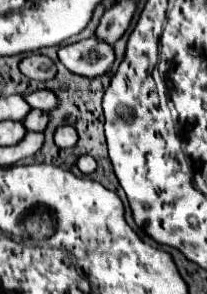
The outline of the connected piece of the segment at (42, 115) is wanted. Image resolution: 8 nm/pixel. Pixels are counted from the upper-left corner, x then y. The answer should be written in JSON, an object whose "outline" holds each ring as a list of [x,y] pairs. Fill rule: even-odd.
{"outline":[[[32,110],[32,112],[30,112],[22,122],[24,122],[26,130],[30,130],[30,132],[44,132],[46,126],[48,126],[48,120],[50,120],[48,112]]]}

